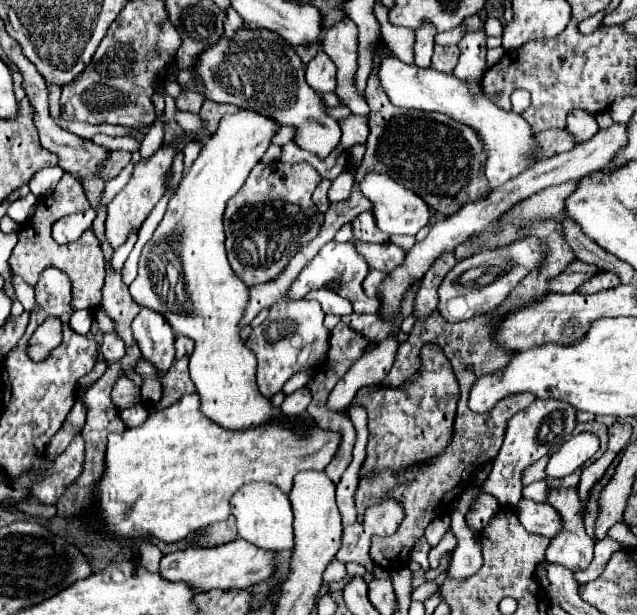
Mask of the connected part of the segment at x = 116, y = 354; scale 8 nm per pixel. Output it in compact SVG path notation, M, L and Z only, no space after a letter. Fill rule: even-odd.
M104 335L104 343L100 345L100 351L104 355L104 361L110 365L114 361L120 361L126 355L124 341L116 335Z

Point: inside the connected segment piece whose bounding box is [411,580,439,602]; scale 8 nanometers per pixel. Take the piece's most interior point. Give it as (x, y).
(428, 588)

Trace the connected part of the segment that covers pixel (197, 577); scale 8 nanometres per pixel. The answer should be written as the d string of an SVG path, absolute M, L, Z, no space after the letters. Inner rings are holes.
M236 539L220 547L212 549L184 549L174 551L162 557L160 561L160 575L168 581L186 581L196 591L210 591L210 589L248 589L256 583L262 583L272 577L278 569L276 553L258 549L248 541Z

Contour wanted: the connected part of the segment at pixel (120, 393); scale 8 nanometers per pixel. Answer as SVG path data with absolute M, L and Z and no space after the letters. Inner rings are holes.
M121 377L116 381L112 389L111 398L114 405L122 411L122 409L140 402L141 389L127 377Z

